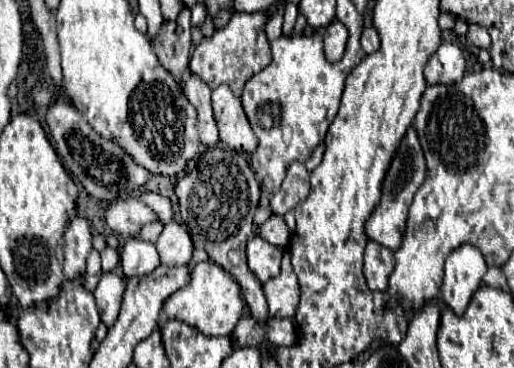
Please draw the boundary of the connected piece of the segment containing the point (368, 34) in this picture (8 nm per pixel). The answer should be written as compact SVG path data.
M365 28L365 30L363 30L361 46L363 46L363 50L365 50L367 54L379 50L379 34L377 34L375 28Z

